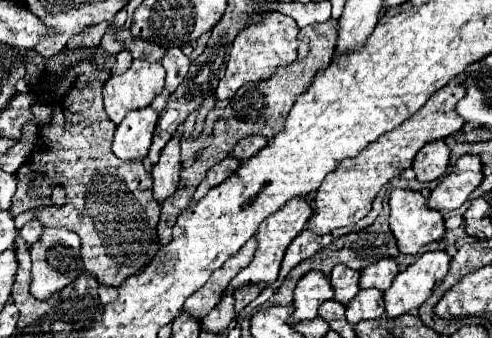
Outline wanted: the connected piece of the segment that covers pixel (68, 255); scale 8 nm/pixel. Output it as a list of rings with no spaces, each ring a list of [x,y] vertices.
[[[44,229],[40,241],[30,247],[32,257],[32,285],[30,293],[36,299],[48,299],[52,293],[58,293],[70,285],[80,273],[84,273],[84,261],[80,257],[80,237],[68,229]]]

